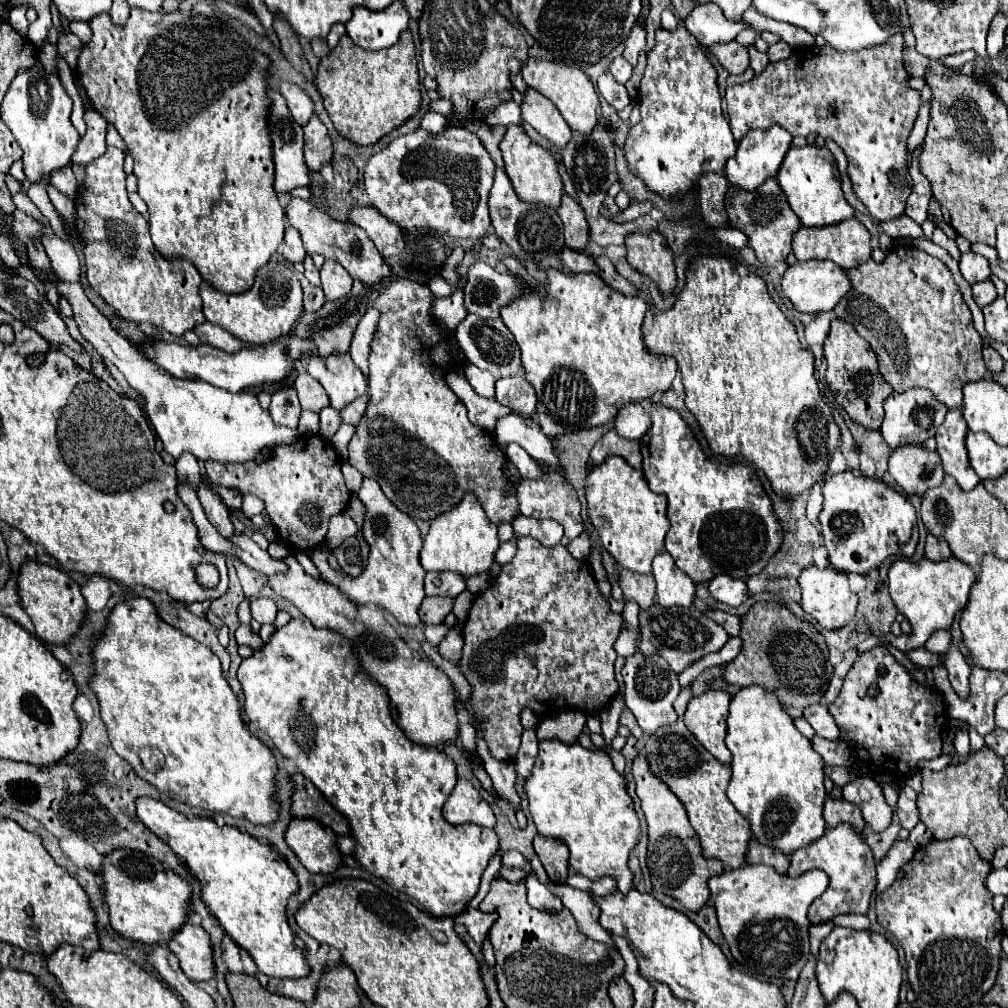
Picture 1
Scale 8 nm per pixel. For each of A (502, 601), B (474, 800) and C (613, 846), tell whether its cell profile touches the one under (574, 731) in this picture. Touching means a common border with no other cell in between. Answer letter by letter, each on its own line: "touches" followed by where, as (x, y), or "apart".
A: touches (567, 707)
B: apart
C: touches (558, 740)

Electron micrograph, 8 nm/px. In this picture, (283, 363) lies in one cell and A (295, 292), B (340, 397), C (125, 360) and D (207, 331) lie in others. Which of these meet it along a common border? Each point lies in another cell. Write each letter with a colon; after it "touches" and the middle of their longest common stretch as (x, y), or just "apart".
A: touches (271, 341)
B: touches (309, 358)
C: touches (184, 378)
D: touches (224, 350)

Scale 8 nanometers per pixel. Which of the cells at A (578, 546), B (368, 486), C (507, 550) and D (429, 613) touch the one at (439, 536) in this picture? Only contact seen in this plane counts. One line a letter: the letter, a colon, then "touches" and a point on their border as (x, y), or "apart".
A: apart
B: touches (419, 557)
C: touches (496, 552)
D: apart

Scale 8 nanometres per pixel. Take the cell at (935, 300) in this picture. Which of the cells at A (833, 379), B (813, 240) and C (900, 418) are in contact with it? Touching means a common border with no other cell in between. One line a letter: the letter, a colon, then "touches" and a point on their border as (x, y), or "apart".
A: touches (871, 350)
B: touches (857, 266)
C: touches (926, 389)

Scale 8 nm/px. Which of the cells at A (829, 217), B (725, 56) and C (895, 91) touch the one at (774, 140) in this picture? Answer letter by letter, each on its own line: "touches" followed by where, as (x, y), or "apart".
A: touches (782, 162)
B: apart
C: touches (765, 129)

